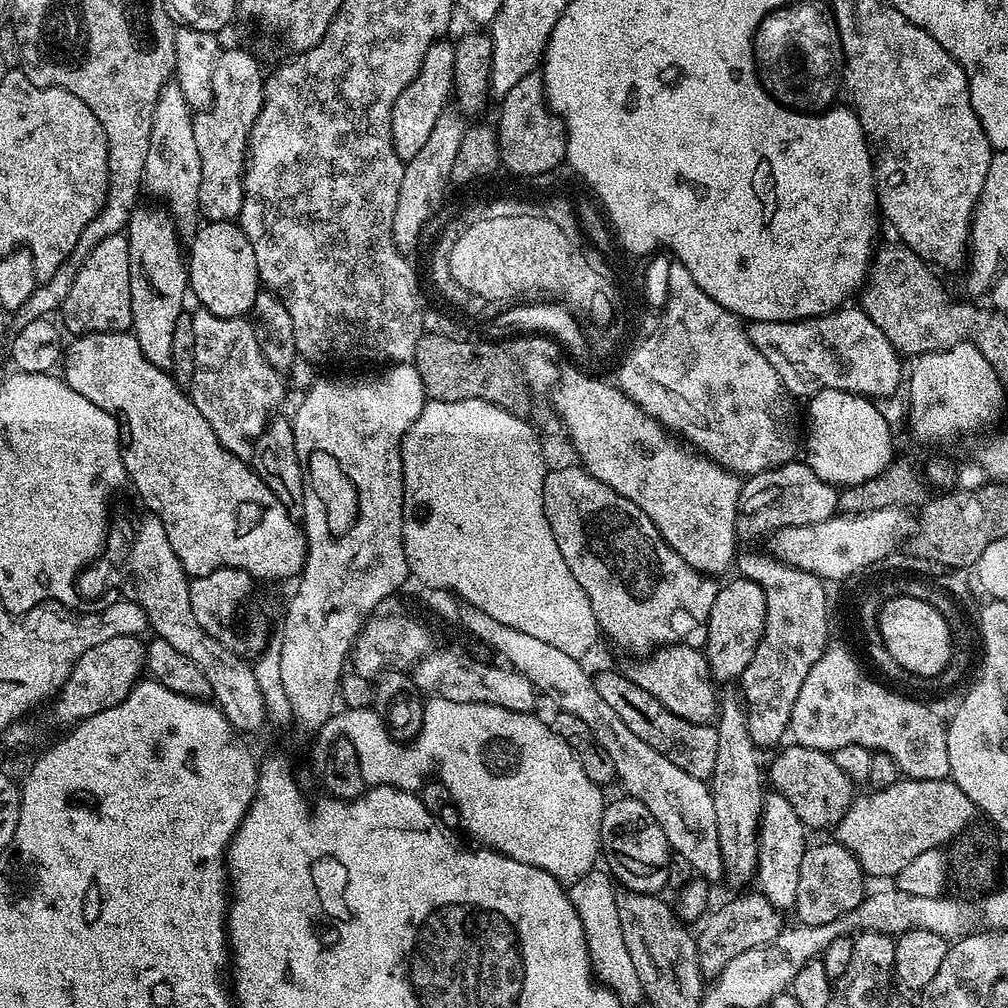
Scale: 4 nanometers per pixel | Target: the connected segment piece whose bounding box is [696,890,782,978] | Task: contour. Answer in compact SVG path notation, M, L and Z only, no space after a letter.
M753 892L750 896L736 896L733 900L726 901L716 913L713 911L703 921L704 929L701 930L700 936L698 932L696 940L696 957L705 977L716 978L724 967L743 951L765 947L778 938L782 929L781 915L765 899L763 892Z

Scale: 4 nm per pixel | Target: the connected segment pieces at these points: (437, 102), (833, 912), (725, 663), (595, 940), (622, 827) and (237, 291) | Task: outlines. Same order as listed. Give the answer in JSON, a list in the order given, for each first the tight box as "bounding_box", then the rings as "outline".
[{"bounding_box":[392,42,455,162],"outline":[[[437,42],[432,44],[424,59],[424,66],[420,73],[398,94],[398,102],[394,102],[392,111],[392,141],[398,158],[407,162],[414,158],[418,150],[429,141],[434,124],[440,116],[445,115],[447,104],[450,104],[450,97],[453,95],[452,67],[454,66],[455,47],[448,42]]]},{"bounding_box":[794,842,866,926],"outline":[[[839,842],[813,843],[802,854],[802,867],[798,870],[798,894],[794,907],[795,918],[801,925],[822,926],[833,922],[848,911],[854,911],[865,900],[866,873],[852,852]]]},{"bounding_box":[706,578,766,681],"outline":[[[736,578],[733,584],[728,584],[716,593],[714,606],[710,610],[708,619],[708,642],[706,655],[708,657],[708,671],[713,681],[720,680],[739,681],[746,666],[754,658],[760,640],[764,636],[764,623],[766,622],[766,598],[764,592],[753,580]]]},{"bounding_box":[568,868,643,1006],"outline":[[[593,868],[568,890],[579,920],[582,922],[584,940],[587,942],[589,965],[595,979],[616,995],[621,1005],[632,1006],[643,1001],[641,980],[631,961],[622,935],[621,916],[618,914],[616,886],[613,877],[605,870]]]},{"bounding_box":[600,798,670,894],"outline":[[[631,798],[616,800],[604,809],[604,817],[601,820],[600,848],[602,849],[602,860],[606,863],[607,871],[627,891],[643,892],[645,894],[656,894],[660,887],[668,880],[668,852],[670,856],[670,845],[662,826],[642,806],[642,802]]]},{"bounding_box":[186,218,262,317],"outline":[[[223,218],[203,226],[205,228],[195,229],[192,253],[186,256],[191,295],[200,299],[199,307],[215,316],[243,317],[253,311],[255,298],[262,288],[258,266],[254,262],[254,246],[250,246],[241,228],[235,223],[227,224]]]}]

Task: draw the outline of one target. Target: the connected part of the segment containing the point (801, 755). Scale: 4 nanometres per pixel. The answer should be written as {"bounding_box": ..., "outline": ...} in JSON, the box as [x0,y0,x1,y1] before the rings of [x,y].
{"bounding_box":[771,742,854,829],"outline":[[[795,742],[789,745],[789,748],[781,747],[772,760],[771,787],[780,792],[782,798],[790,802],[790,806],[794,806],[798,818],[809,829],[822,828],[831,820],[839,821],[852,805],[854,782],[845,772],[838,770],[829,753],[817,748],[807,748]]]}

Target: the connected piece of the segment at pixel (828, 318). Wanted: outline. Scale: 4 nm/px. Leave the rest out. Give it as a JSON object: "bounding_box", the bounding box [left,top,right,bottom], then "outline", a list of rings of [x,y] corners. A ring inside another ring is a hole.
{"bounding_box":[764,307,901,400],"outline":[[[841,307],[836,311],[824,313],[824,336],[816,340],[816,336],[808,336],[808,340],[796,340],[796,336],[776,336],[776,348],[768,348],[768,352],[776,352],[776,356],[764,356],[776,373],[786,392],[794,398],[802,397],[803,400],[815,396],[824,389],[840,389],[853,394],[863,395],[869,398],[892,395],[896,387],[901,387],[899,353],[888,343],[886,334],[867,316],[863,307]]]}

